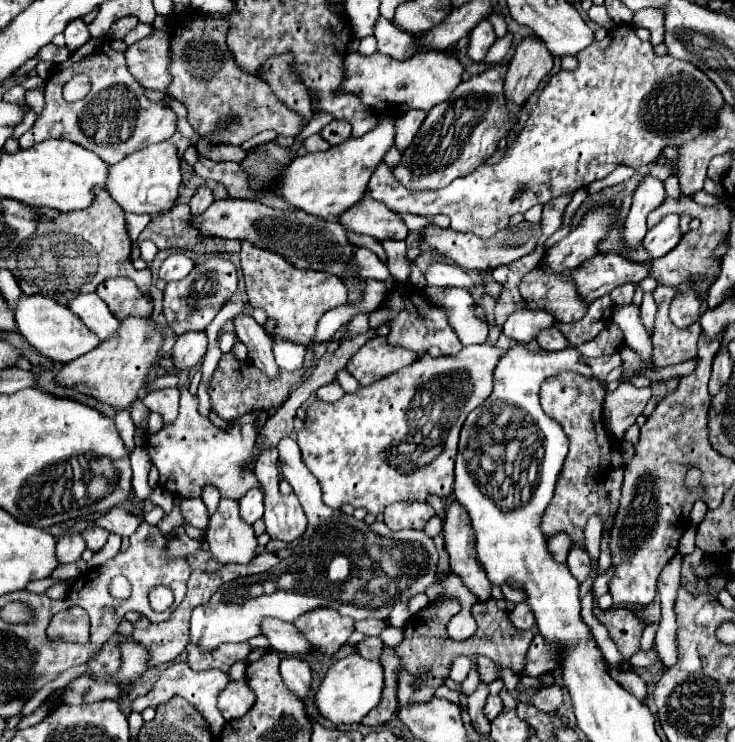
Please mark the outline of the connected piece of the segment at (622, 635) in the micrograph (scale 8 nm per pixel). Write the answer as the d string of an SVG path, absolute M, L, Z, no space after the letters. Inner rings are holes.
M594 597L594 615L608 629L612 641L624 657L624 663L640 649L640 637L644 625L632 617L632 611L626 607L620 609L600 609L598 597Z

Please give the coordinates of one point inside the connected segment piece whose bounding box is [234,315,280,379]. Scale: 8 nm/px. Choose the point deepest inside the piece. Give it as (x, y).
(259, 343)

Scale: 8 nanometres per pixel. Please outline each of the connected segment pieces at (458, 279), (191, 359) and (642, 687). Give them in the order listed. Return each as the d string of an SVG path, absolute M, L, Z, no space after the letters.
M434 261L428 271L426 271L426 283L428 285L440 285L440 287L446 287L446 285L452 285L452 287L458 287L464 283L464 289L470 291L474 287L474 281L472 277L462 269L462 267L456 267L456 265L450 265L446 261Z
M192 331L182 333L176 339L176 345L172 347L172 359L176 369L190 369L200 363L208 349L208 337L206 331Z
M612 665L610 673L612 673L612 677L614 677L628 693L632 693L638 701L644 701L644 703L646 703L648 685L646 685L634 671L618 671L618 669Z

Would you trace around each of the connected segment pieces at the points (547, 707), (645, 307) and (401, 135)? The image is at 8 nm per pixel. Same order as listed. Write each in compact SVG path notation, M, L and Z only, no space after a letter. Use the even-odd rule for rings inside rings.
M552 685L552 687L540 689L532 697L532 705L536 705L540 711L548 711L548 713L554 713L560 707L560 703L562 703L560 685Z
M646 293L644 301L640 305L640 319L642 319L642 323L644 323L644 327L648 329L650 335L652 335L652 329L654 329L654 317L656 317L656 303L652 299L652 293Z
M410 109L402 117L396 119L396 139L394 141L400 151L404 151L404 149L408 149L408 145L412 145L420 125L424 123L424 117L426 117L424 111Z

